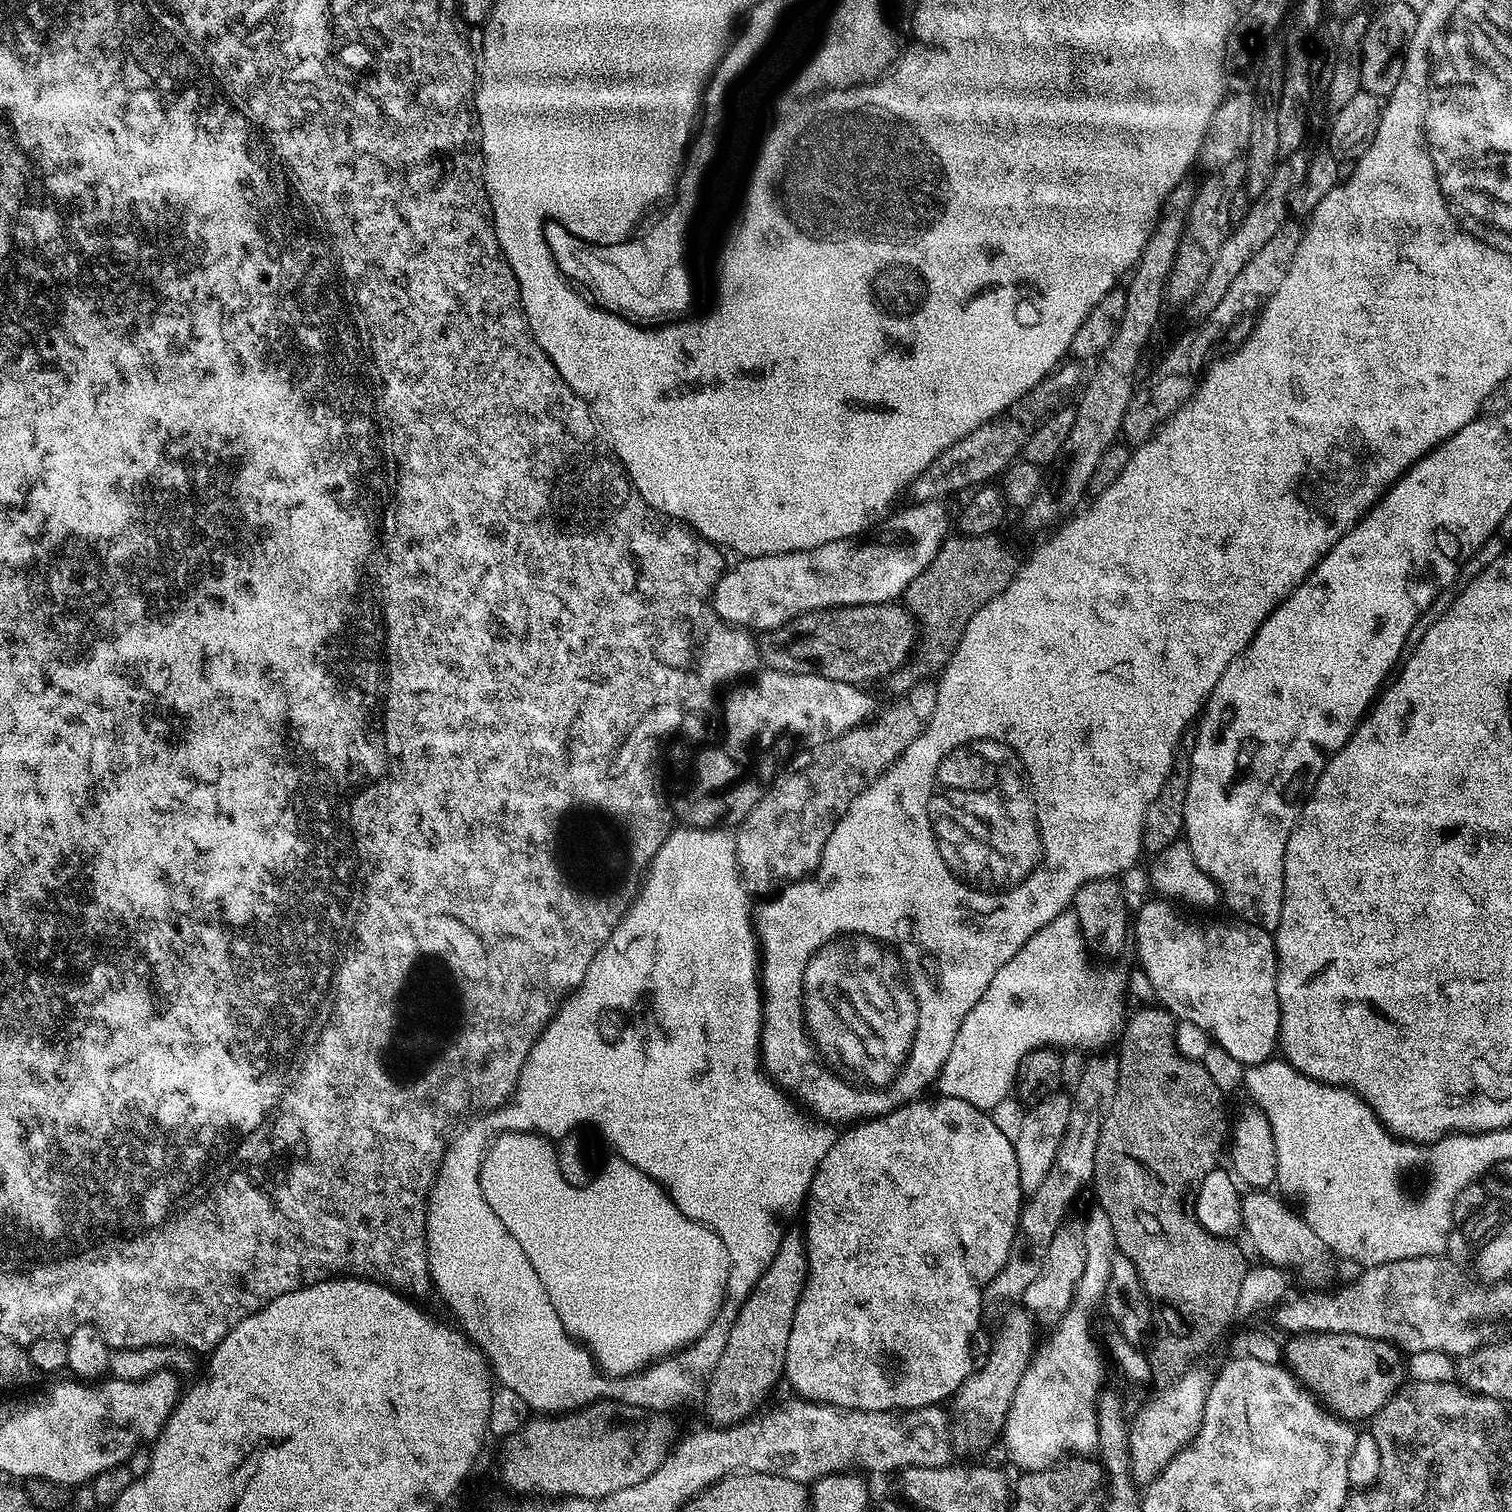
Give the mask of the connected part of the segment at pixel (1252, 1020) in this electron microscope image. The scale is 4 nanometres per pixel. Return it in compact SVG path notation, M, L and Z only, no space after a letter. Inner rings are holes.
M1152 898L1145 902L1134 916L1134 936L1136 932L1136 956L1140 959L1140 964L1144 967L1144 976L1148 979L1150 987L1156 991L1156 996L1161 1005L1172 1013L1173 1017L1180 1020L1189 1020L1202 1030L1206 1030L1213 1041L1220 1043L1220 1048L1232 1060L1237 1060L1240 1066L1251 1066L1262 1064L1273 1055L1272 1051L1277 1051L1279 1035L1279 1004L1276 994L1276 941L1273 933L1266 928L1259 928L1256 924L1247 922L1235 922L1227 924L1224 920L1191 920L1188 916L1183 916L1179 912L1175 903L1163 898Z

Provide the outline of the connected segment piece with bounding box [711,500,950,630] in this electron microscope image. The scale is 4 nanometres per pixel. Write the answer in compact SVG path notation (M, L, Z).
M940 500L913 503L913 508L904 508L888 520L888 532L893 544L860 544L855 539L835 540L822 546L806 546L795 553L777 552L774 556L748 556L740 558L732 569L724 570L715 581L712 592L712 608L720 620L741 629L767 630L790 622L803 612L819 612L825 608L839 608L841 604L886 604L895 601L914 579L936 556L945 538L949 535L948 512Z

